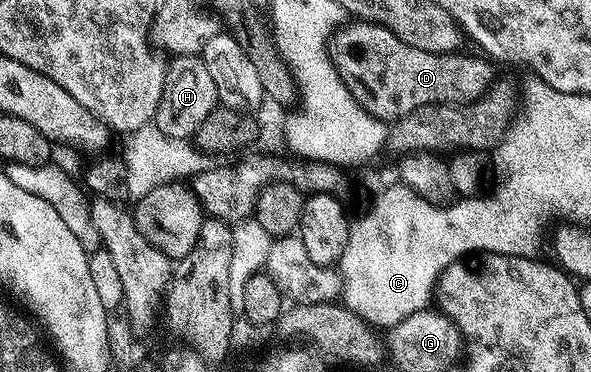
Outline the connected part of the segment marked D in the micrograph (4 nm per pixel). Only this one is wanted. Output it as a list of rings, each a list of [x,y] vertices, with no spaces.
[[[350,19],[338,25],[330,36],[329,52],[355,103],[385,123],[399,121],[425,105],[466,105],[482,97],[496,80],[495,66],[485,56],[420,51],[420,47],[408,47],[404,39],[396,39],[388,27],[371,21]]]

